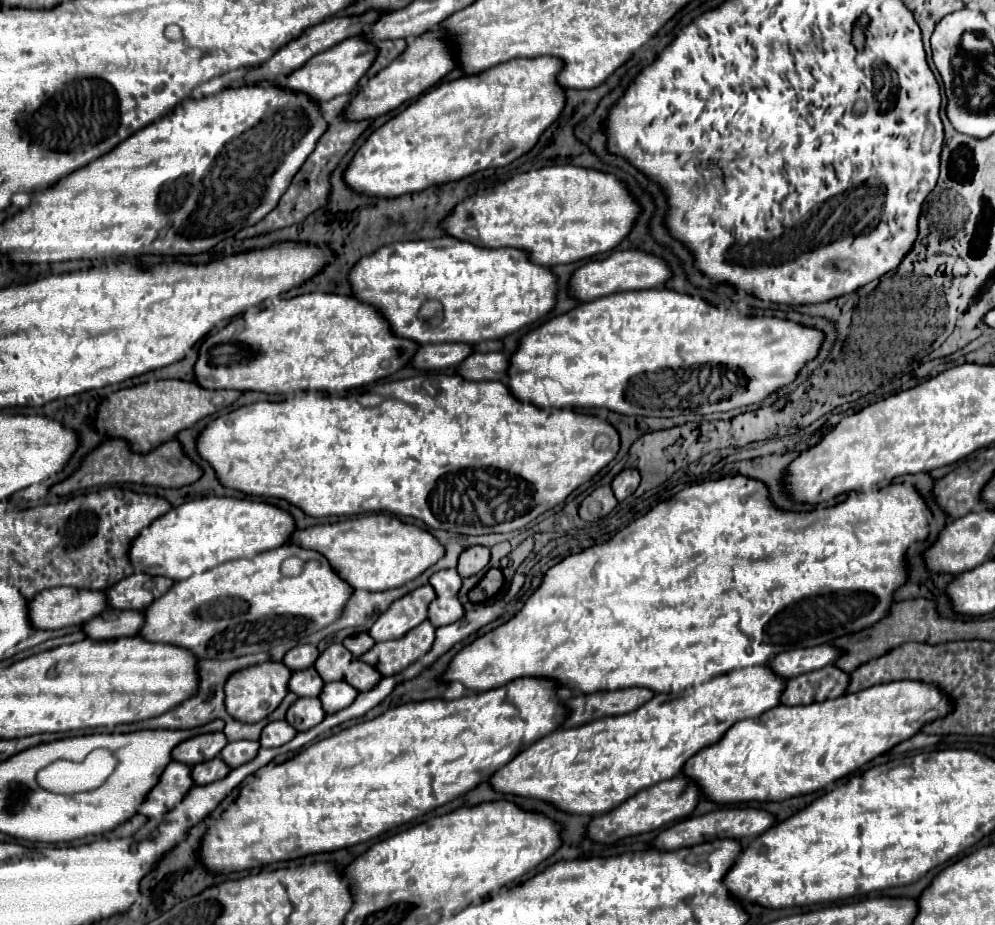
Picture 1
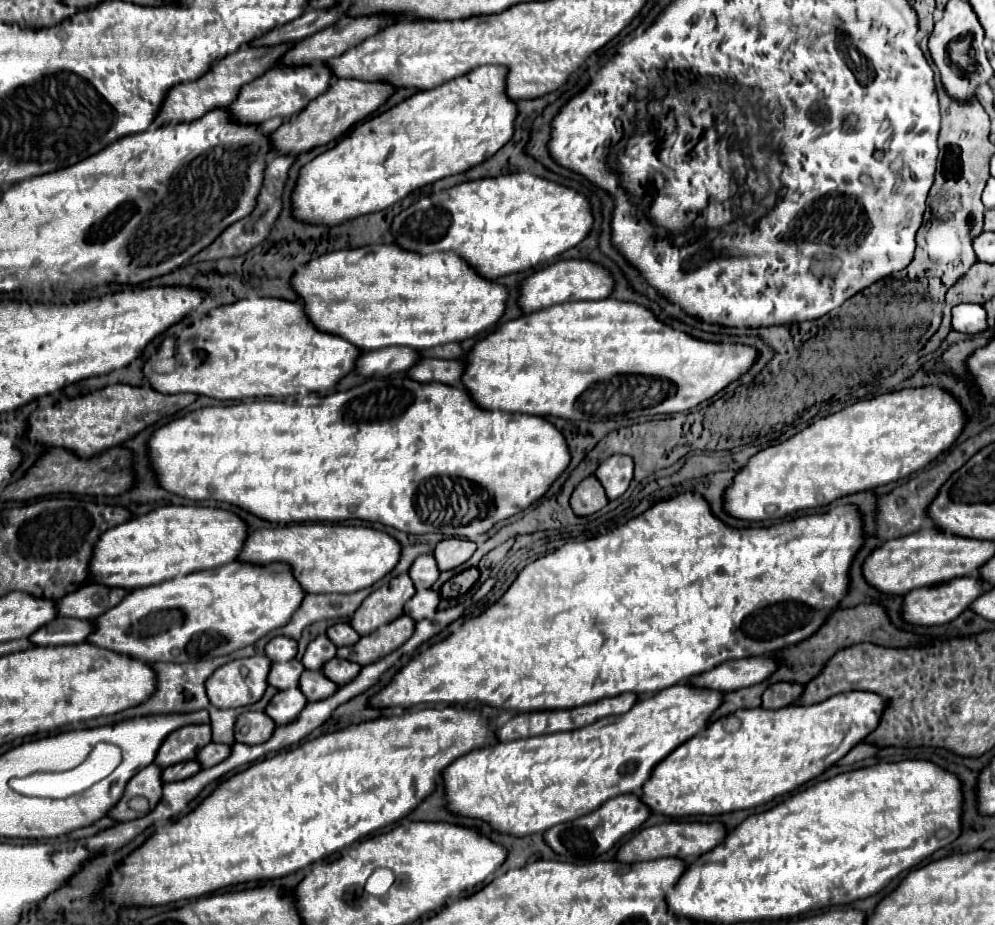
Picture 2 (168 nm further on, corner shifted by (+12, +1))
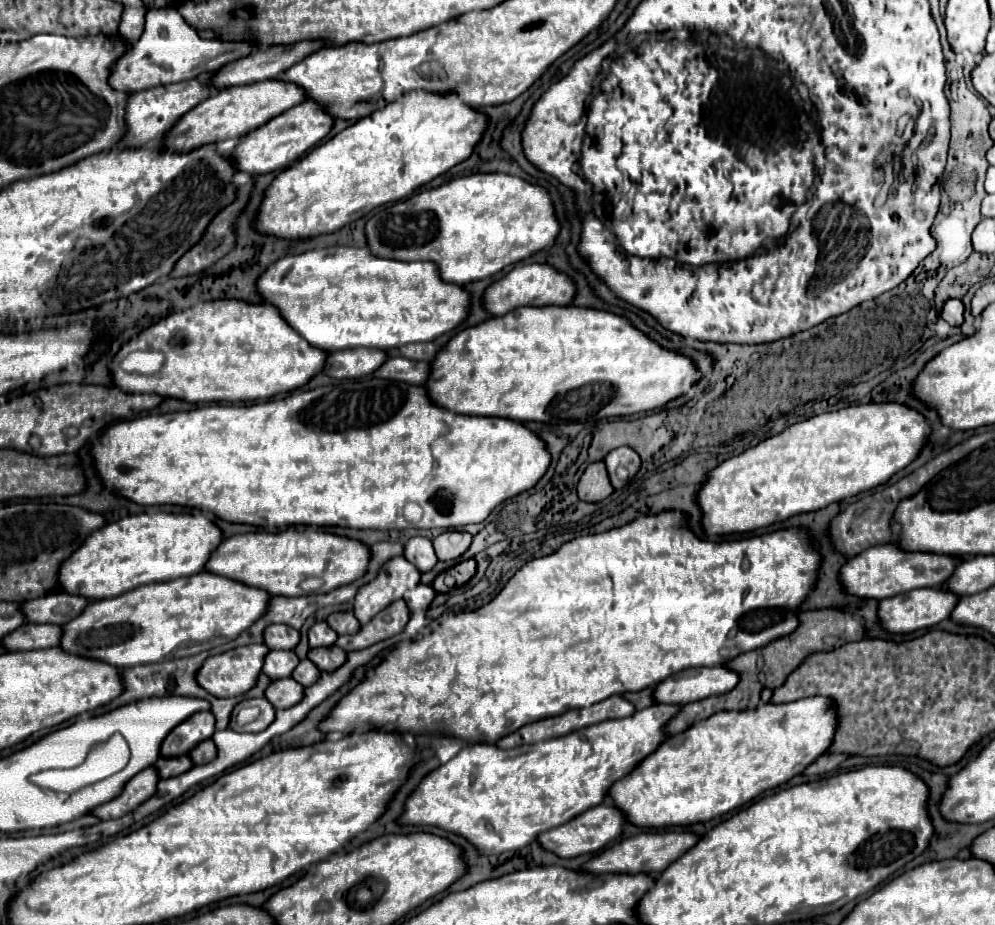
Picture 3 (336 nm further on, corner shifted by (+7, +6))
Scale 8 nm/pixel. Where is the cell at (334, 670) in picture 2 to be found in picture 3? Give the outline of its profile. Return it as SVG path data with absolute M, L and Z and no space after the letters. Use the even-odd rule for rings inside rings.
M327 646L327 648L313 648L309 650L307 658L321 670L321 672L333 672L341 664L345 664L345 652L337 646Z

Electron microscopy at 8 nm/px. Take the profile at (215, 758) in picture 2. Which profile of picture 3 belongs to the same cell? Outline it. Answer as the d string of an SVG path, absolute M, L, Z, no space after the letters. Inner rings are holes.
M205 740L205 742L197 744L187 756L193 760L193 764L207 764L209 760L213 760L213 756L217 756L217 748L215 748L213 740Z

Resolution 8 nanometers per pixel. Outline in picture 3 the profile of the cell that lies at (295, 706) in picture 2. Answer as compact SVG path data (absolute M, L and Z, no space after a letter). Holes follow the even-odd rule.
M281 678L281 680L273 680L267 690L265 690L265 698L277 708L291 708L291 704L297 704L297 700L301 700L301 692L303 686L297 684L293 678Z

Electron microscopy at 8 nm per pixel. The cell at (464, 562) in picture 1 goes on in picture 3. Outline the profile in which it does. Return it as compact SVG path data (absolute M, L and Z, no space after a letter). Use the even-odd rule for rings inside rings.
M447 530L433 540L433 548L435 548L435 554L439 560L455 560L469 548L471 540L473 540L473 536L469 532Z

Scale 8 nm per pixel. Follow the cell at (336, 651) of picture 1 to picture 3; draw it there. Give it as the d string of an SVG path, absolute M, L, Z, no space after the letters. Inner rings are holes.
M315 622L309 628L309 646L321 648L321 646L333 646L337 640L337 634L327 626L327 622Z

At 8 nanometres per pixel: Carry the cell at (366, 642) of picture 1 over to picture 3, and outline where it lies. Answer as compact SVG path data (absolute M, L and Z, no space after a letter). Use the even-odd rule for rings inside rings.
M333 612L327 616L327 624L337 632L337 634L351 634L361 628L353 612Z

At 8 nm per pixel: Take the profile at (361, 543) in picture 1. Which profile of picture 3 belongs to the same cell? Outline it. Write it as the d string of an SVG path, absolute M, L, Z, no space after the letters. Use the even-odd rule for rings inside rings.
M247 532L225 538L209 556L205 572L233 578L253 588L263 588L271 596L301 596L301 580L319 576L325 580L319 592L331 592L341 584L349 584L365 574L369 564L369 548L361 542L327 534L327 532Z

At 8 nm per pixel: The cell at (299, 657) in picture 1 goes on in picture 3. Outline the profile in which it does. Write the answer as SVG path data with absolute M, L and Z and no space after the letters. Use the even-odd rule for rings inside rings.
M271 624L263 632L263 640L271 650L293 650L299 644L299 632L285 624Z

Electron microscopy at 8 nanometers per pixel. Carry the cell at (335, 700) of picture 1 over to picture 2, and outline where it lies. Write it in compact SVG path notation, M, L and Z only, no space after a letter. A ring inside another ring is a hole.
M306 671L304 677L300 677L300 689L308 701L322 701L322 699L332 697L336 693L338 685L328 681L328 677L324 677L322 671L318 671L318 673Z

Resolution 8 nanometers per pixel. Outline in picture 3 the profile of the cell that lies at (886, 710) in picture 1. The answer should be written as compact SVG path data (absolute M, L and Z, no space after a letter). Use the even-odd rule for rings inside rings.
M823 696L789 704L759 704L755 710L745 712L717 712L685 732L669 736L653 754L649 754L649 758L643 758L633 772L617 780L613 788L607 790L607 796L613 800L613 806L621 810L625 820L639 828L669 828L707 822L749 804L761 792L801 774L833 742L833 724L833 702Z

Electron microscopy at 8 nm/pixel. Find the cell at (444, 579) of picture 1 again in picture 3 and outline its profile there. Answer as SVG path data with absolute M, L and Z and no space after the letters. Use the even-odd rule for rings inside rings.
M423 536L409 538L405 548L403 548L403 556L415 568L419 568L421 572L427 572L427 570L431 570L437 564L437 556L435 556L435 550L431 546L431 540L423 538Z

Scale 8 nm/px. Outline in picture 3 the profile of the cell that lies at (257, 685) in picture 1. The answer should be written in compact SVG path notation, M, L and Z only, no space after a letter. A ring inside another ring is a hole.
M247 644L247 646L227 650L223 654L209 656L197 672L197 684L201 684L201 688L205 688L209 694L213 694L217 698L241 696L249 688L255 686L257 676L263 668L263 658L265 658L267 652L269 652L269 648L265 648L265 644Z

